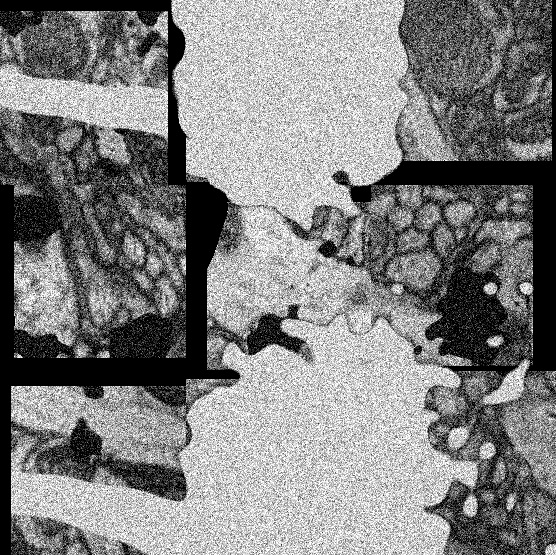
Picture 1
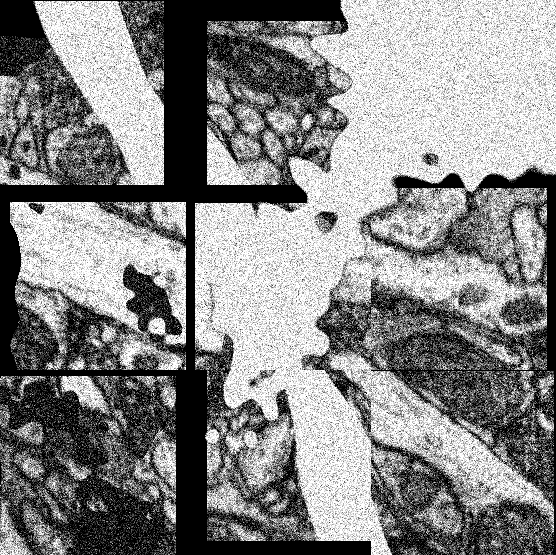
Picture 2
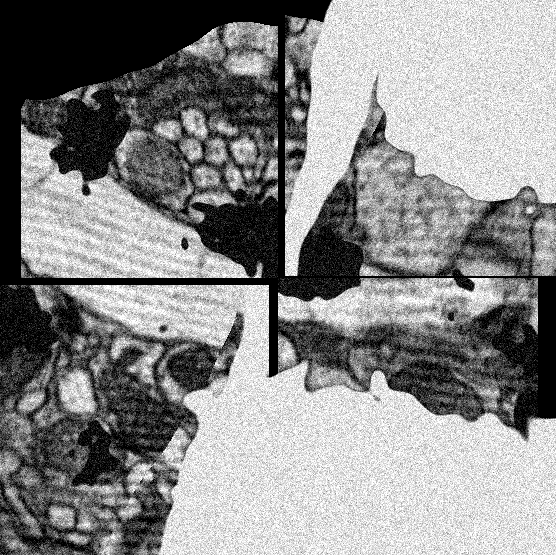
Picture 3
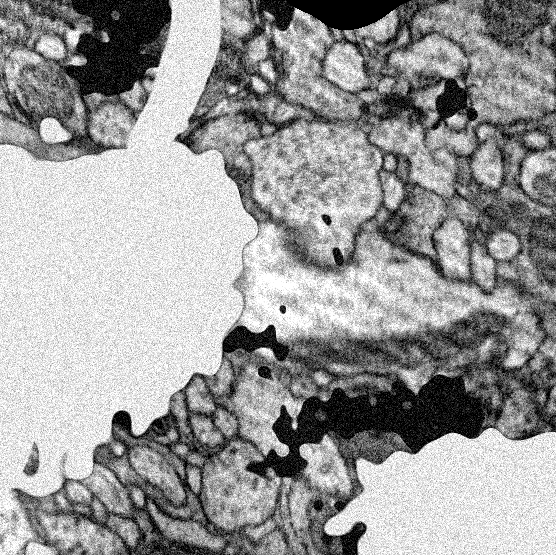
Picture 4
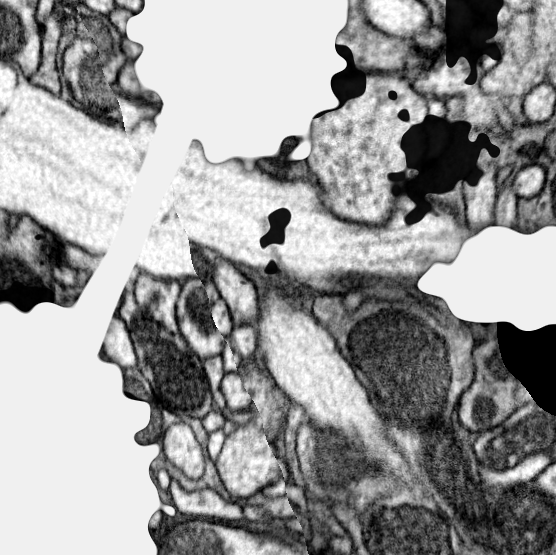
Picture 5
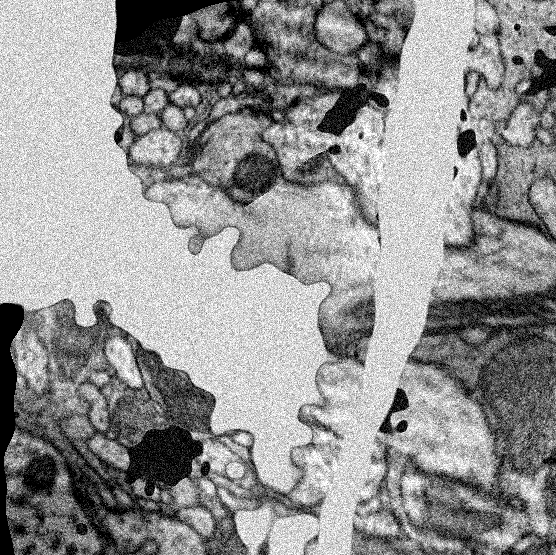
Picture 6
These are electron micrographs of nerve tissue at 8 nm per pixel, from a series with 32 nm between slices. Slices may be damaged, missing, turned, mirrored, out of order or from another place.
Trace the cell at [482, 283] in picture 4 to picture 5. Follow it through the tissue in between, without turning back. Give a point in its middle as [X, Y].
[505, 204]

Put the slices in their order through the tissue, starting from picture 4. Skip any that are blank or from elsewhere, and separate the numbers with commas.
4, 6, 5, 3, 1, 2

